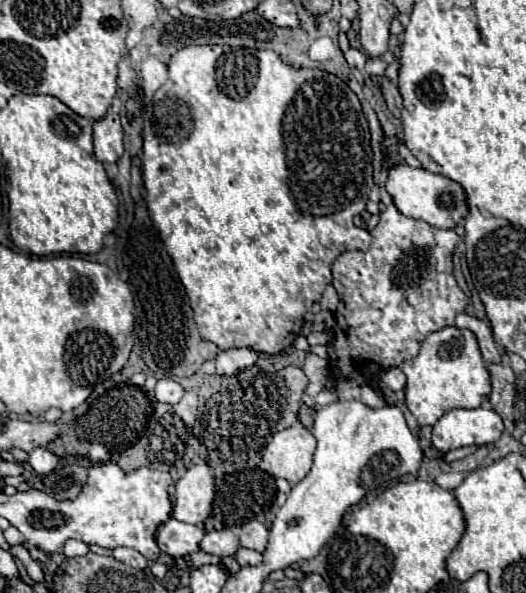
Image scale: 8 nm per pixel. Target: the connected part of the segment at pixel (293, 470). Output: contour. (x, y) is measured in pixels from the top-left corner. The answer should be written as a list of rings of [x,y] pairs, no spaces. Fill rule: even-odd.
[[[295,422],[273,436],[263,452],[263,460],[271,466],[275,478],[285,478],[289,484],[297,484],[311,470],[313,452],[315,436],[305,430],[301,422]]]

